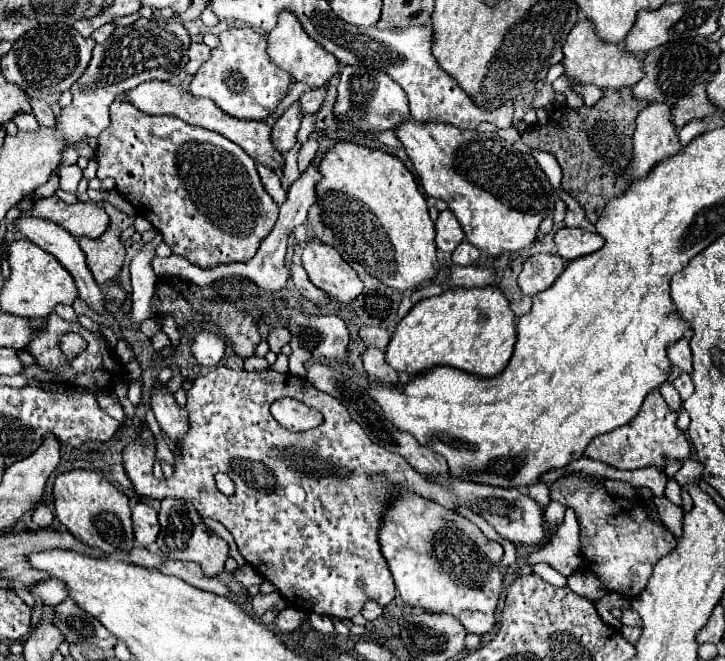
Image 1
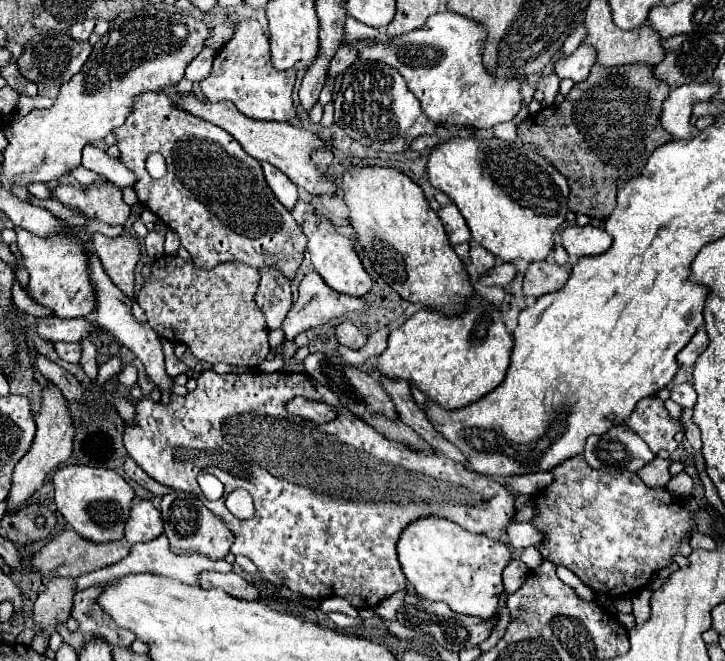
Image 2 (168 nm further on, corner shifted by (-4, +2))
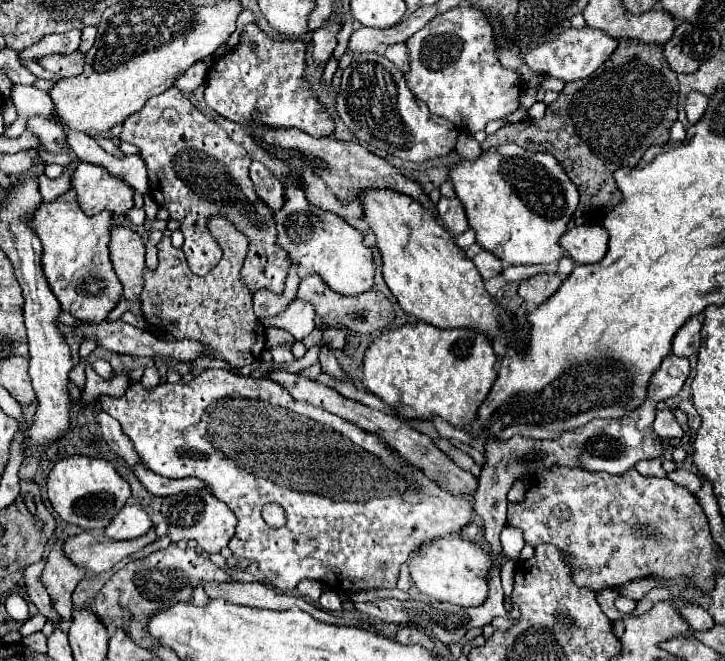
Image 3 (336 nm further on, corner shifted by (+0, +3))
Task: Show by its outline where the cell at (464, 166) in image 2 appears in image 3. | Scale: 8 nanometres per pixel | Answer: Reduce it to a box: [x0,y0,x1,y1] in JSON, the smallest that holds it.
[449,144,579,264]

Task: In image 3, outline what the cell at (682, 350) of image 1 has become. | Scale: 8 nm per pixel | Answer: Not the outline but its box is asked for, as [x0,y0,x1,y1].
[671,318,701,358]

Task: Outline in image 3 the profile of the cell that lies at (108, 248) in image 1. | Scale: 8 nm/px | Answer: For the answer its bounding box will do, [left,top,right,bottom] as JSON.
[111,226,145,298]

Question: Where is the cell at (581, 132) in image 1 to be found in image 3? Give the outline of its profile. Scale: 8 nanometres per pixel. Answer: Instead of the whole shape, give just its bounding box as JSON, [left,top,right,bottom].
[481,40,679,220]

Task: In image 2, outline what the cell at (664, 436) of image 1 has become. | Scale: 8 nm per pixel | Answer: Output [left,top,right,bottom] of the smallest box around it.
[625,395,681,453]

